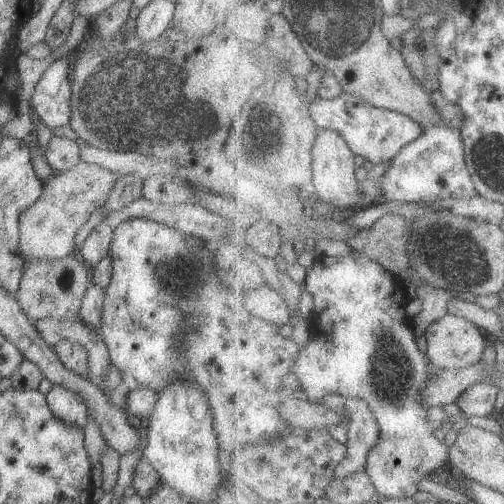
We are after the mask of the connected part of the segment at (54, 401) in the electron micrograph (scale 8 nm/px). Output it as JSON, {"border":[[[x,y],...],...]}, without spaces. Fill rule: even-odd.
{"border":[[[52,385],[46,400],[54,418],[66,422],[68,426],[76,426],[84,430],[88,422],[87,408],[79,394],[74,394],[62,386]]]}

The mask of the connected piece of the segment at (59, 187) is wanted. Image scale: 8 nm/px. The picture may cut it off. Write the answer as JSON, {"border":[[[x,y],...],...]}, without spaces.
{"border":[[[79,163],[70,170],[52,175],[45,183],[40,198],[19,218],[20,248],[24,265],[30,260],[58,260],[76,253],[75,237],[83,232],[88,220],[109,199],[118,175],[95,164]]]}

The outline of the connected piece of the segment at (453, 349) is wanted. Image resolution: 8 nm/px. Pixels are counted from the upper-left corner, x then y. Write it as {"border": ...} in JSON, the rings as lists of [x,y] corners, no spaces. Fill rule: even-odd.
{"border":[[[450,313],[430,326],[424,346],[435,367],[456,370],[480,364],[491,341],[483,328],[467,318]]]}

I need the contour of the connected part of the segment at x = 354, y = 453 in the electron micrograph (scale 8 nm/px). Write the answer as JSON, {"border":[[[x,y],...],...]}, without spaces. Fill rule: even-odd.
{"border":[[[349,399],[348,411],[352,420],[348,428],[348,456],[337,468],[336,480],[346,480],[352,474],[367,472],[369,456],[382,438],[380,422],[366,400]]]}

